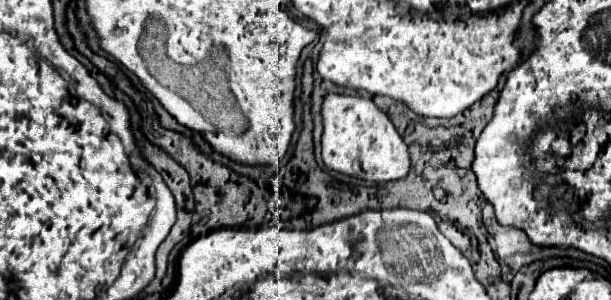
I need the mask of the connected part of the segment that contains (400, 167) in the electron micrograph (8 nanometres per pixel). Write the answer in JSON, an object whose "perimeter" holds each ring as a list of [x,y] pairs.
{"perimeter":[[[327,95],[323,101],[323,123],[323,161],[329,169],[373,183],[397,181],[409,175],[409,147],[371,97]]]}

